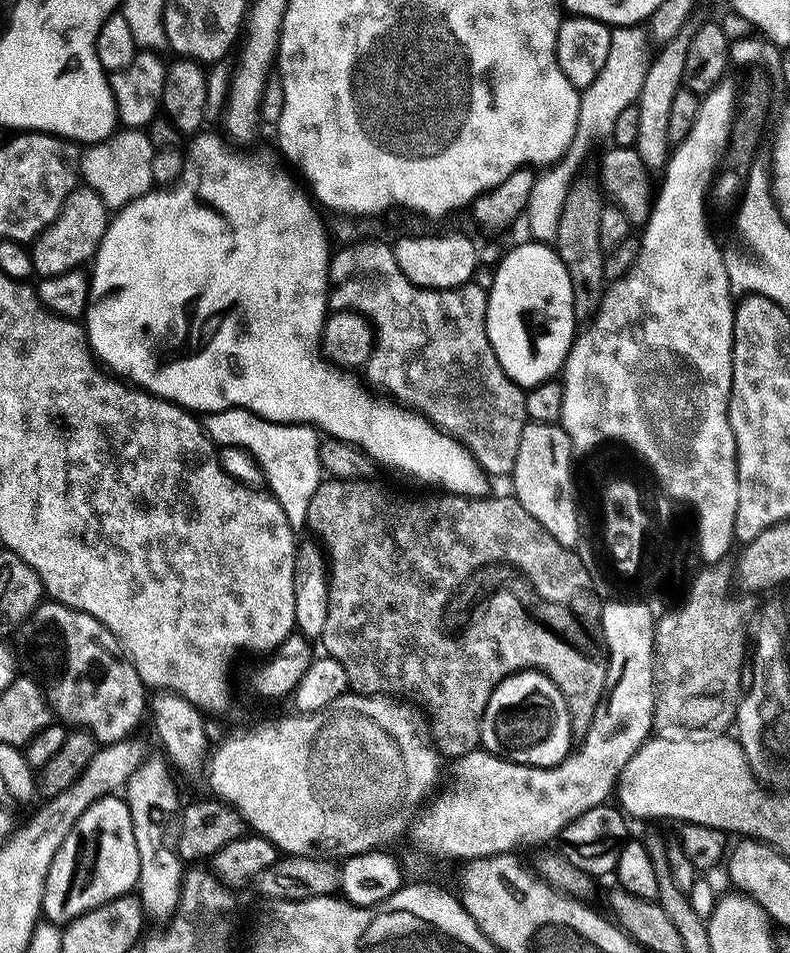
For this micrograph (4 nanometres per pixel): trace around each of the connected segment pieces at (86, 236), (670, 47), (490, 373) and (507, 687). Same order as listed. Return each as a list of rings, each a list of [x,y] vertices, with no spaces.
[[[83,190],[73,192],[56,223],[38,241],[39,247],[44,248],[35,249],[35,271],[39,275],[41,272],[41,277],[55,278],[71,273],[75,269],[72,267],[79,262],[80,256],[84,260],[91,261],[108,232],[109,223],[109,205],[105,204],[99,194],[95,191],[83,192]]]
[[[689,22],[670,41],[661,47],[661,54],[656,62],[649,65],[649,70],[637,108],[641,115],[641,125],[638,130],[635,149],[649,171],[660,172],[667,167],[672,152],[670,128],[670,111],[674,106],[674,98],[683,89],[686,70],[686,60],[689,58],[690,45],[697,36],[699,25]]]
[[[406,281],[404,308],[398,304],[390,306],[394,318],[390,326],[396,345],[385,338],[375,341],[378,356],[372,360],[373,378],[381,380],[388,388],[408,388],[412,396],[421,393],[420,408],[437,424],[433,424],[437,429],[459,441],[470,453],[471,459],[489,477],[511,477],[516,471],[518,446],[522,446],[524,428],[530,422],[528,397],[525,389],[512,383],[512,379],[502,370],[494,354],[494,346],[490,346],[488,341],[488,292],[476,282],[462,288],[437,292],[431,288],[419,288]]]
[[[529,670],[507,676],[493,691],[488,704],[484,705],[484,718],[480,721],[480,738],[482,748],[496,756],[503,756],[522,766],[556,768],[574,752],[574,733],[567,699],[555,682],[543,672]]]

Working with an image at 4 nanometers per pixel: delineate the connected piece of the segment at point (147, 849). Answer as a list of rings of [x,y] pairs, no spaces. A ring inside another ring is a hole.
[[[161,759],[145,760],[144,765],[132,775],[126,785],[126,799],[134,818],[134,838],[138,838],[138,854],[142,858],[139,899],[151,919],[153,916],[156,920],[167,921],[179,909],[180,895],[184,892],[186,864],[180,859],[179,851],[173,845],[172,848],[168,845],[168,819],[181,811],[182,803],[180,804],[180,796],[172,785],[172,776],[168,773],[169,761]]]

